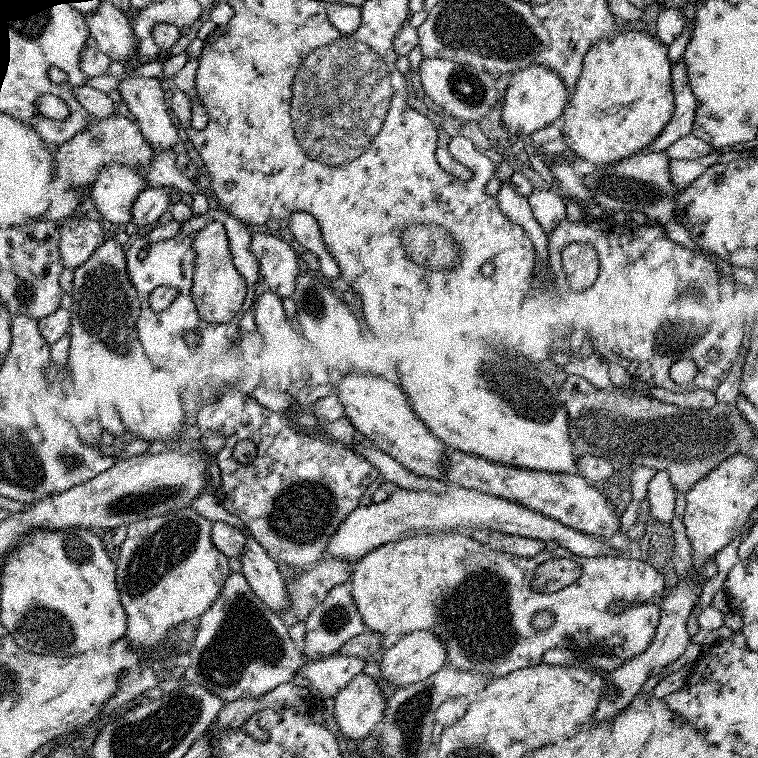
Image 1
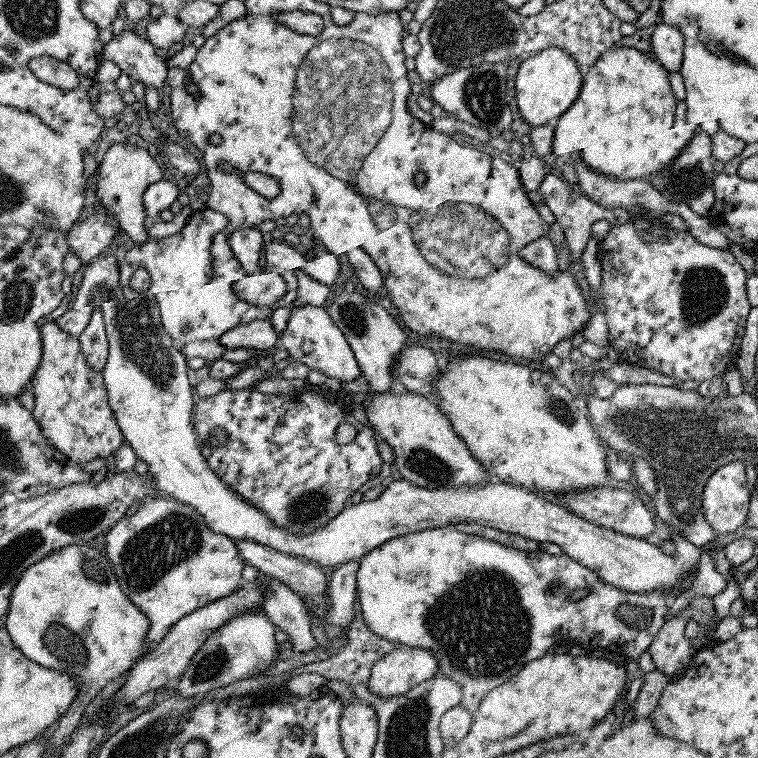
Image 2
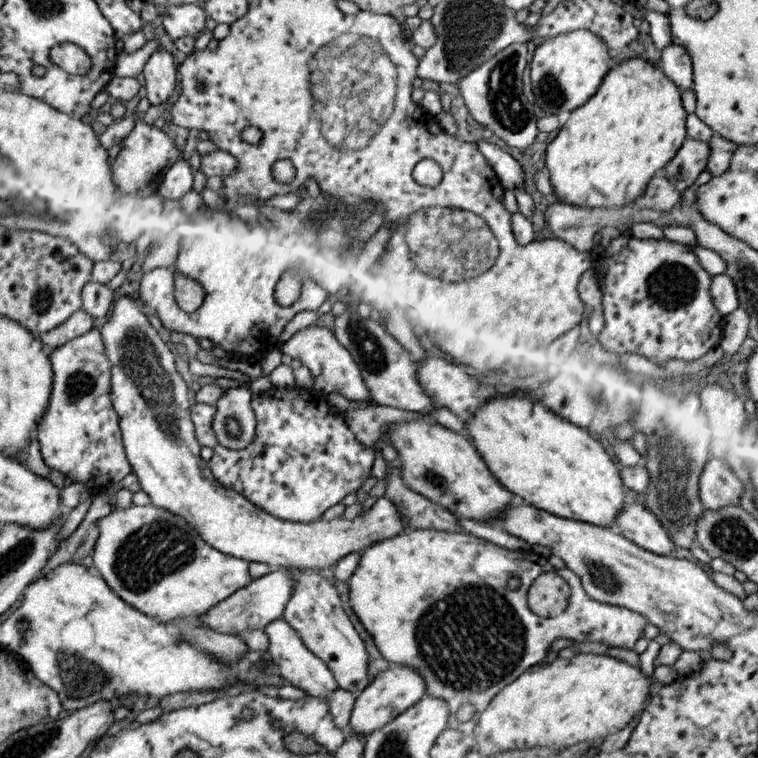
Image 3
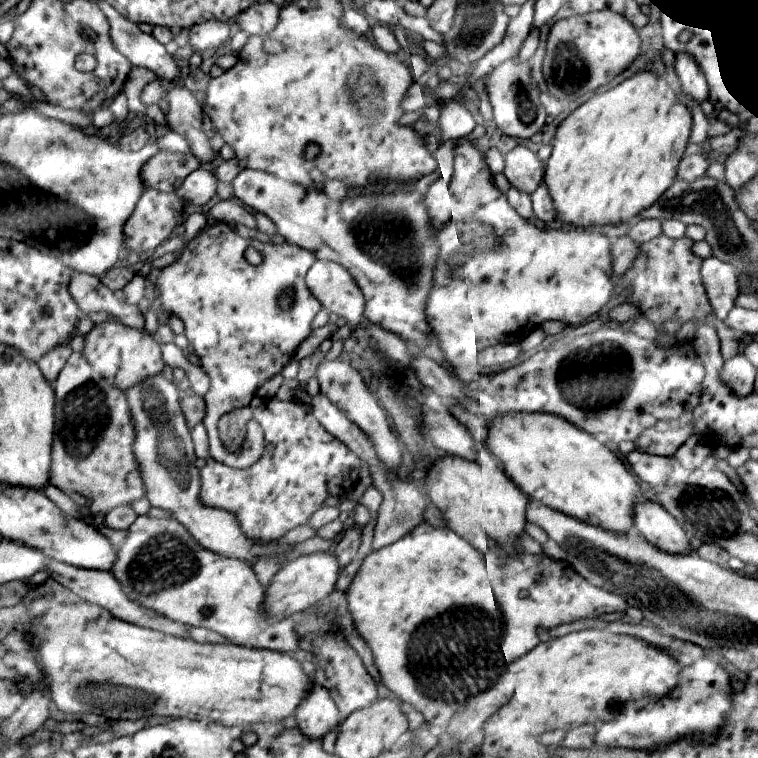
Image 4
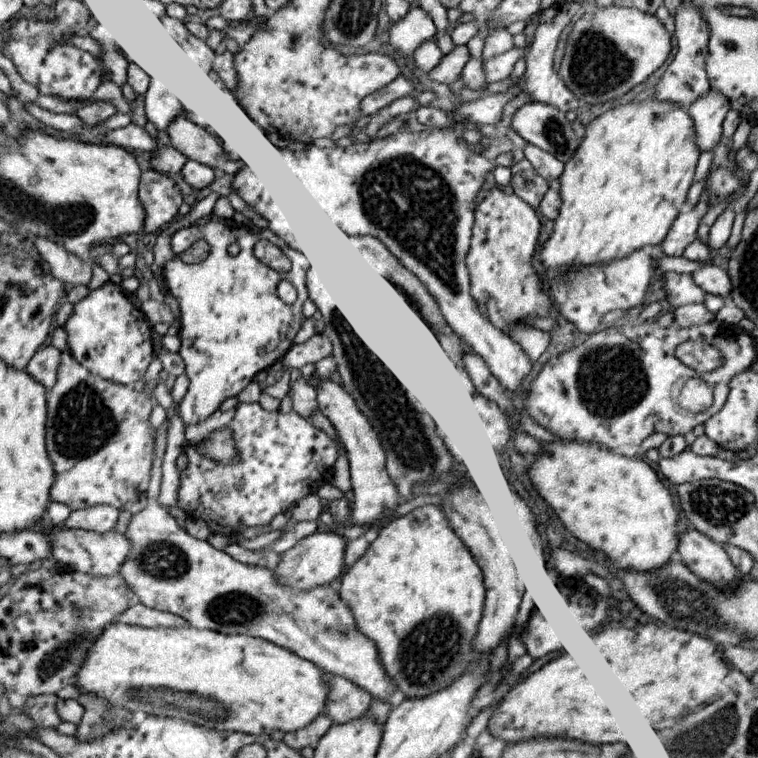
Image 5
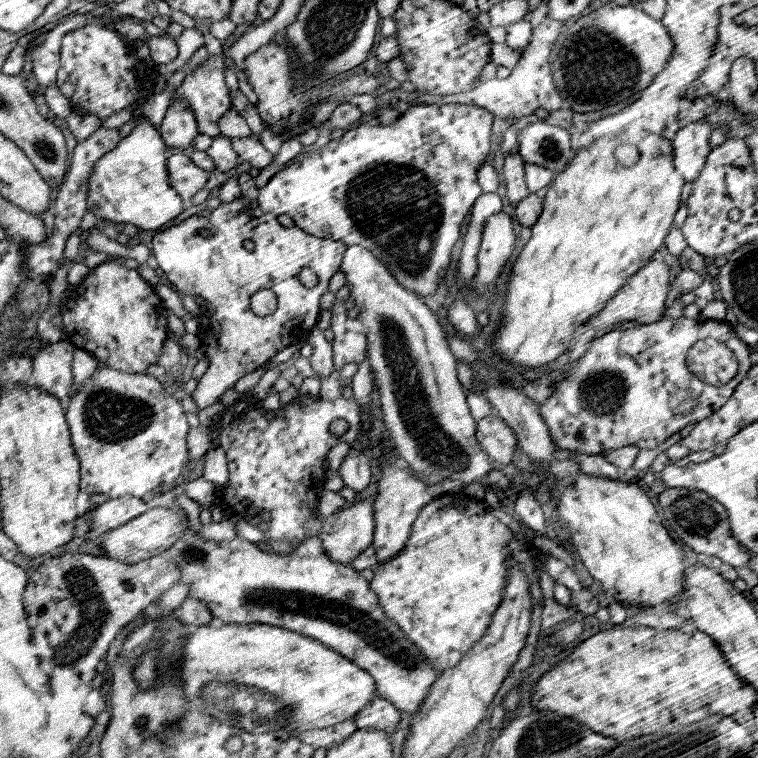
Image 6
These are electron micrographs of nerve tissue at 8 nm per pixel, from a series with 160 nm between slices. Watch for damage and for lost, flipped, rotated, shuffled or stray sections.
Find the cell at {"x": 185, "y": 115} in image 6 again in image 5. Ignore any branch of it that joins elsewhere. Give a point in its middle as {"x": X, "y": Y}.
{"x": 162, "y": 103}

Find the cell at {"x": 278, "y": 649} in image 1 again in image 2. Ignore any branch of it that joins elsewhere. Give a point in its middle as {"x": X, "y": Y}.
{"x": 242, "y": 648}

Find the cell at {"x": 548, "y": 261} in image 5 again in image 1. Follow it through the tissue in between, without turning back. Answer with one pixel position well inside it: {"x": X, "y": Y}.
{"x": 622, "y": 100}

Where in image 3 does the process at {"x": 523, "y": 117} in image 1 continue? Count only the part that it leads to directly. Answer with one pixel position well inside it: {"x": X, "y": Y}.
{"x": 565, "y": 71}

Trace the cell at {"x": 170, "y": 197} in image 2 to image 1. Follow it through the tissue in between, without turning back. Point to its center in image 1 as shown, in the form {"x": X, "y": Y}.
{"x": 151, "y": 204}

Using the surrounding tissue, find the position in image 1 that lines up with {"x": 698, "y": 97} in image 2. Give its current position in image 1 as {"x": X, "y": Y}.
{"x": 700, "y": 95}

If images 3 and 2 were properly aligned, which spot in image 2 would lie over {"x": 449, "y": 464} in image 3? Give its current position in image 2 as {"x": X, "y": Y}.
{"x": 455, "y": 457}

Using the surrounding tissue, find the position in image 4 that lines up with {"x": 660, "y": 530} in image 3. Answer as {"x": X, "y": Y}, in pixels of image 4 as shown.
{"x": 649, "y": 513}

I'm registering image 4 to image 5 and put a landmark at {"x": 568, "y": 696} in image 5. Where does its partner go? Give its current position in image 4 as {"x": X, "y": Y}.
{"x": 574, "y": 676}

